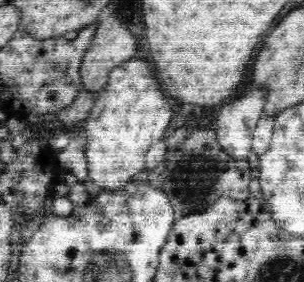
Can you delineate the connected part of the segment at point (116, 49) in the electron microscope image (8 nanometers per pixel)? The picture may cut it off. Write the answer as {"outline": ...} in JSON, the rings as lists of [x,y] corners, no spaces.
{"outline":[[[115,17],[103,19],[97,25],[80,68],[84,89],[93,94],[99,93],[107,85],[111,71],[131,60],[135,53],[137,41],[125,25]]]}

